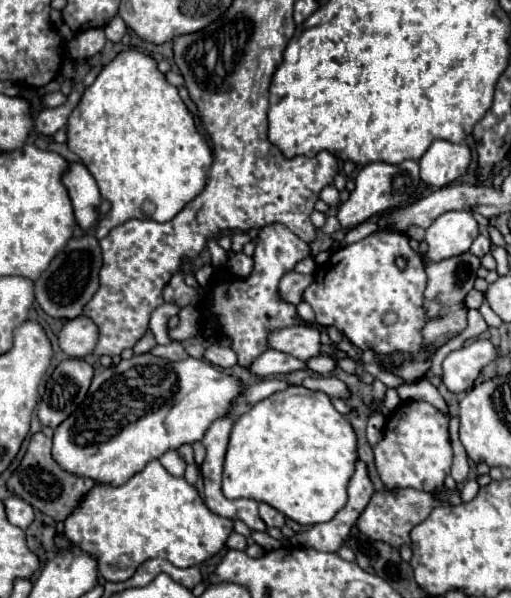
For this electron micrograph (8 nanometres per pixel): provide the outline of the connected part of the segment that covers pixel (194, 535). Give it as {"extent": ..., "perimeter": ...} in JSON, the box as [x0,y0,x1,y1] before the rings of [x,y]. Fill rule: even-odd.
{"extent":[55,459,231,581],"perimeter":[[[153,459],[145,465],[143,471],[135,473],[123,485],[113,487],[97,483],[89,493],[85,493],[77,507],[71,511],[71,515],[65,519],[63,533],[55,535],[55,547],[59,551],[65,551],[77,545],[81,551],[97,559],[101,577],[105,577],[107,581],[127,581],[143,561],[153,557],[167,559],[175,567],[199,565],[205,559],[213,557],[217,551],[221,551],[231,531],[231,519],[211,513],[193,485],[189,485],[183,477],[173,477],[157,459]]]}

